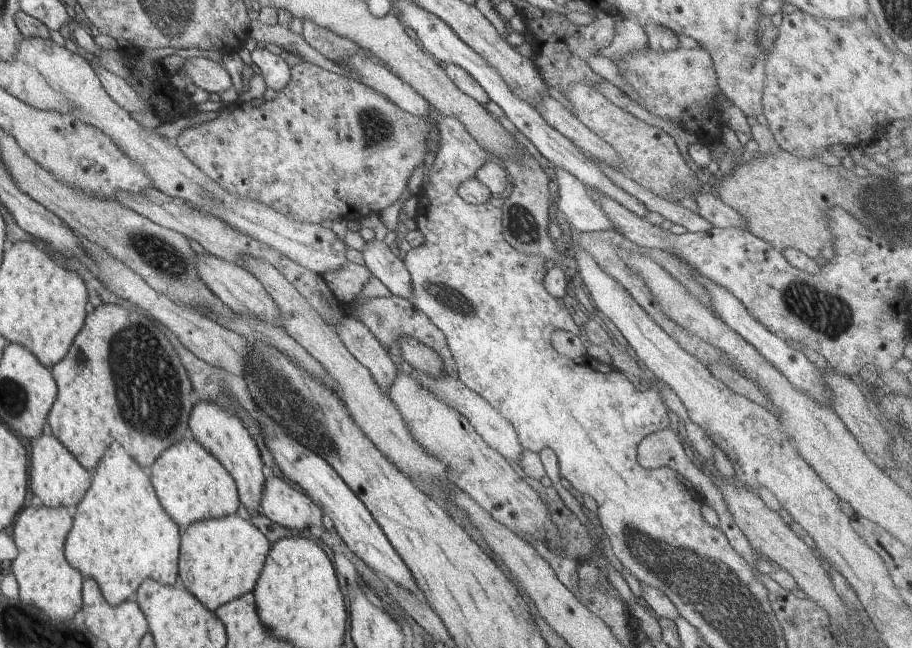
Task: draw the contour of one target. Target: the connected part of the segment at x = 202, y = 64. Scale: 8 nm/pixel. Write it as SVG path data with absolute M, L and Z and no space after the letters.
M192 57L188 58L183 67L180 69L180 72L186 76L190 77L190 80L198 86L198 88L202 88L202 90L206 90L208 94L212 94L216 92L220 95L221 92L232 88L233 82L231 81L231 76L229 72L222 66L223 64L220 62L215 62L214 60L204 58L204 57Z

